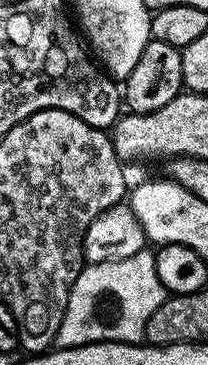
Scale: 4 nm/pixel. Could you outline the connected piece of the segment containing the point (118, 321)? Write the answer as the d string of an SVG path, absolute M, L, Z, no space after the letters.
M152 249L140 250L135 252L135 256L127 256L123 260L82 265L67 300L67 312L63 312L63 324L59 324L56 345L68 348L96 342L140 343L145 337L147 320L151 320L155 308L159 308L159 304L163 304L166 297L165 285L159 280L159 272L155 272L155 253Z

